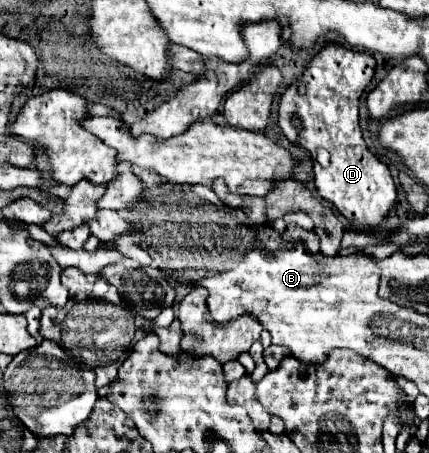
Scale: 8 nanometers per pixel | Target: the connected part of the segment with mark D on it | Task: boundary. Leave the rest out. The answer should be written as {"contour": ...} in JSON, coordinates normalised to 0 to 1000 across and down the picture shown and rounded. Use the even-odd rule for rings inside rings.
{"contour":[[[762,97],[744,119],[734,119],[706,155],[706,168],[697,181],[664,194],[650,230],[650,283],[655,291],[683,313],[688,322],[711,327],[725,349],[734,353],[739,327],[758,327],[767,336],[767,366],[753,371],[748,362],[730,358],[730,397],[734,415],[744,419],[753,442],[767,442],[809,486],[832,494],[860,494],[879,499],[888,486],[907,472],[907,464],[925,446],[925,419],[921,402],[911,393],[911,380],[897,362],[888,362],[851,322],[851,309],[837,287],[837,216],[851,199],[851,190],[865,181],[874,163],[874,128],[865,119],[837,119],[828,110],[809,110],[786,97]],[[688,265],[702,265],[702,278],[688,278]]]}

